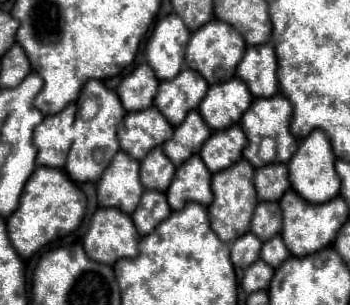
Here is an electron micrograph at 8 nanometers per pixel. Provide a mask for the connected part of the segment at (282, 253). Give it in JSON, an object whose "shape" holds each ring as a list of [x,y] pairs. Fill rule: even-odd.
{"shape":[[[274,235],[272,239],[268,239],[264,245],[262,245],[262,253],[260,253],[260,259],[266,261],[270,267],[278,269],[278,265],[282,265],[282,261],[286,261],[290,257],[284,241],[280,235]]]}

